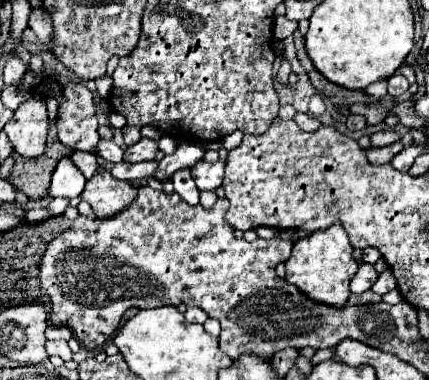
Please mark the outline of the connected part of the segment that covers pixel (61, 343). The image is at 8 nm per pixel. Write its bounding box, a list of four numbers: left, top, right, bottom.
[46,340,72,360]

